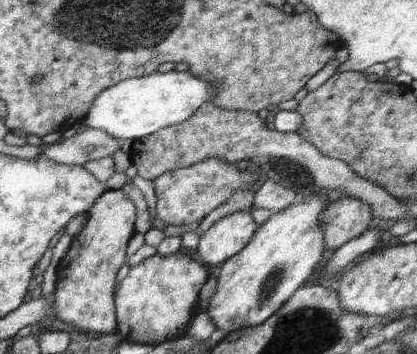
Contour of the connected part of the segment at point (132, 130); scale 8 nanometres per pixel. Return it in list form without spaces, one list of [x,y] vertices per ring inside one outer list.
[[[172,70],[166,74],[156,72],[146,77],[130,78],[102,91],[93,101],[89,114],[81,122],[90,128],[105,130],[111,137],[117,139],[138,139],[148,136],[168,126],[180,124],[188,120],[205,102],[212,102],[218,88],[198,76],[192,76],[188,71]]]

